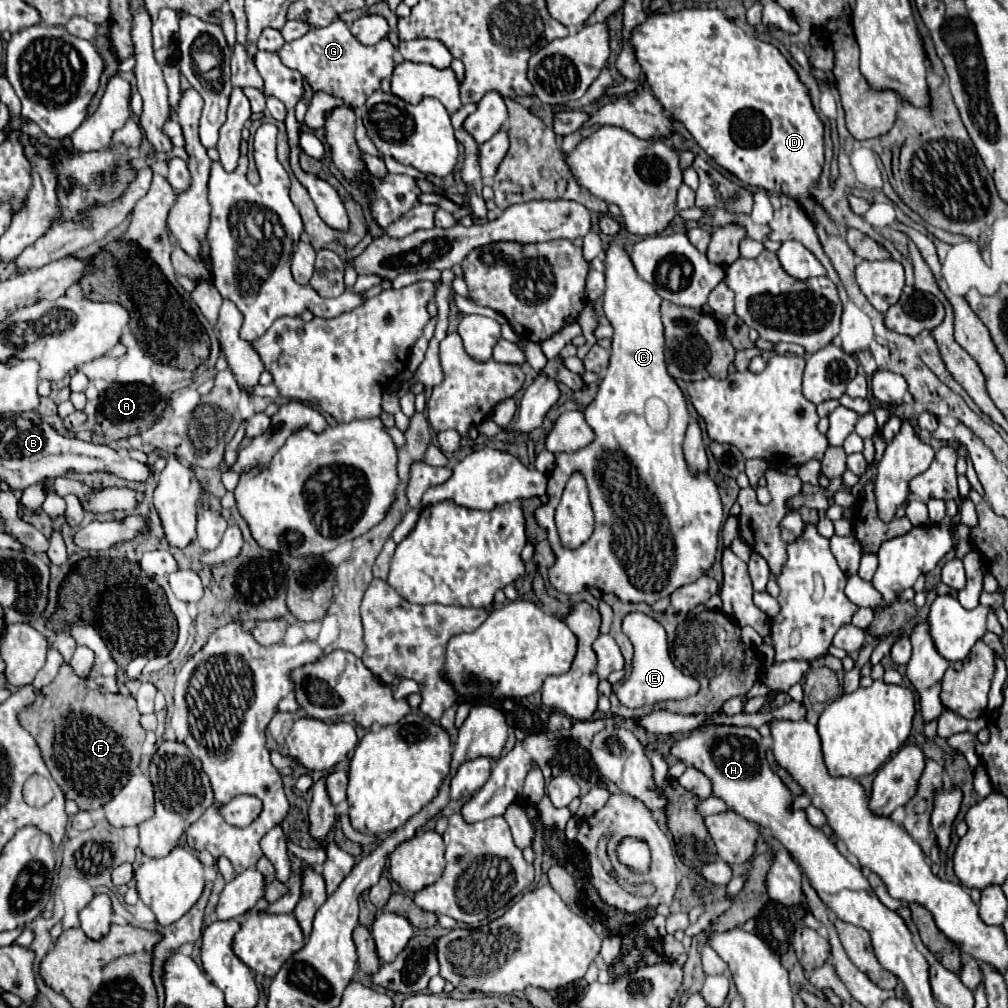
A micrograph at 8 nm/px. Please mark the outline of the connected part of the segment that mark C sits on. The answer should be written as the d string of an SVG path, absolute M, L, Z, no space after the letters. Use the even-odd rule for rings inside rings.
M610 242L610 246L606 248L606 256L604 256L604 274L606 274L606 292L604 292L604 314L606 318L610 320L612 328L614 328L614 336L612 336L612 356L610 356L610 366L606 370L606 376L602 378L600 386L598 386L598 394L594 398L594 402L586 408L586 422L594 428L596 432L596 438L594 442L584 448L584 450L578 450L578 452L572 452L572 454L556 454L556 466L554 470L548 472L548 506L546 508L538 508L536 510L536 522L540 528L546 530L548 534L548 542L552 546L552 552L556 556L556 562L548 568L548 582L562 594L568 594L568 596L574 596L574 594L580 594L584 590L590 590L590 588L598 588L602 592L610 592L610 594L616 594L620 598L620 602L646 602L646 604L654 604L656 600L668 596L668 592L674 592L678 588L682 588L684 584L690 584L690 582L696 582L700 576L708 576L712 566L714 566L714 560L716 560L716 548L718 548L718 532L720 532L720 526L724 522L724 514L722 514L722 504L720 504L720 494L718 494L718 488L714 484L714 480L708 476L708 474L700 474L700 476L692 476L688 472L688 466L686 466L686 460L684 460L684 454L682 454L682 440L684 440L684 432L688 428L688 420L690 420L690 414L688 414L688 406L686 406L686 400L684 400L684 394L682 390L678 388L678 384L670 378L668 370L666 370L666 362L664 362L664 328L662 328L662 320L660 320L660 304L662 304L662 298L656 294L656 290L644 282L628 252ZM650 398L660 398L662 402L666 402L668 406L668 422L666 422L666 428L656 432L648 426L646 418L644 418L644 404L650 400ZM574 470L580 470L588 482L588 490L590 490L590 504L592 504L592 510L594 510L594 518L596 518L596 528L590 536L588 542L584 542L584 546L580 546L578 550L574 552L560 552L560 542L558 542L558 534L556 534L556 524L554 524L554 512L556 512L556 506L560 502L560 496L564 492L564 486L570 478L570 474Z

